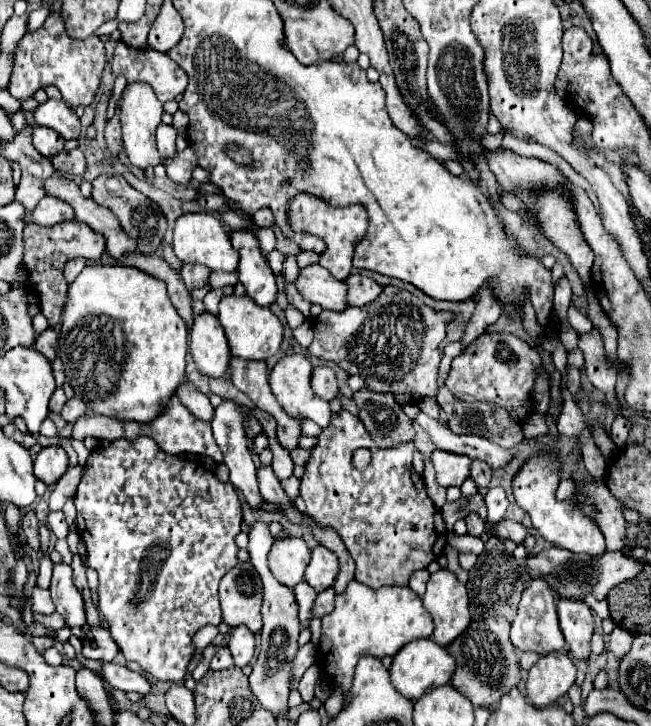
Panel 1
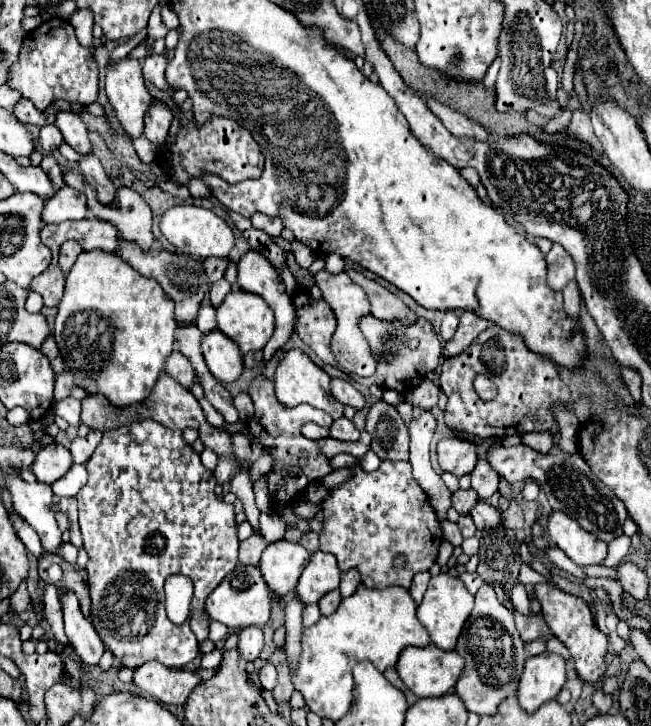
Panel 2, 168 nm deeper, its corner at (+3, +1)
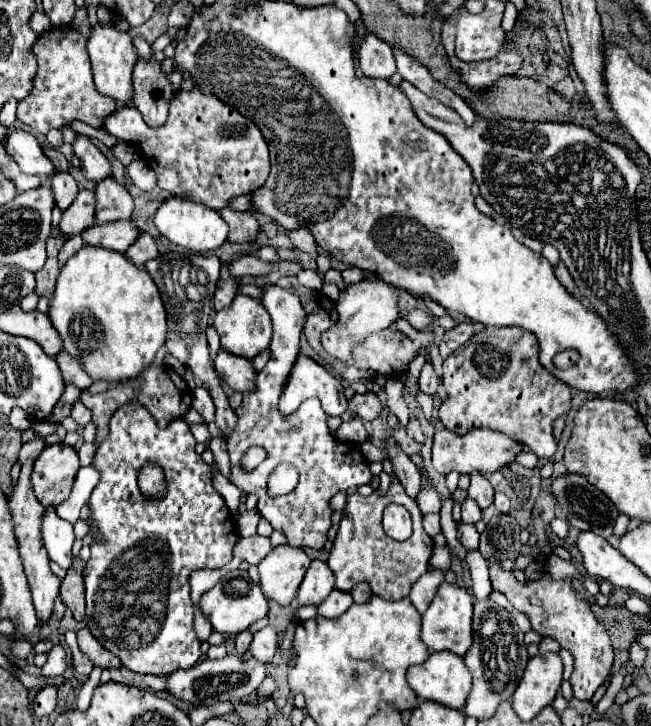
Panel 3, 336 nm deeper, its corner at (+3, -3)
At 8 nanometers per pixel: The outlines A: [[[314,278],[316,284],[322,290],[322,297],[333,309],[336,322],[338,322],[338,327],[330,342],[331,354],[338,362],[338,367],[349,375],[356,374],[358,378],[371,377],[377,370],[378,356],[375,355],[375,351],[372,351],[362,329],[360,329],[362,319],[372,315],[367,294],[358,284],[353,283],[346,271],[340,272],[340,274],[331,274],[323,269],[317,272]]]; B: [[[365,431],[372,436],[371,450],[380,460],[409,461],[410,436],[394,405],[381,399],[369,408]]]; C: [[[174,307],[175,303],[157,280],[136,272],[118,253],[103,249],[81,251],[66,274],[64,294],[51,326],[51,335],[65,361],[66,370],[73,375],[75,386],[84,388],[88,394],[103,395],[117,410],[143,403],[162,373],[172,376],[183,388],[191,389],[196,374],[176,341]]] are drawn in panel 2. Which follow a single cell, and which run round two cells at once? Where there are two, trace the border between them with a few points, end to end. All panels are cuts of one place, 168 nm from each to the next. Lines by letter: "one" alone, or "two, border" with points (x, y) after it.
A: one
B: one
C: two, border (176, 341), (163, 364), (164, 372)

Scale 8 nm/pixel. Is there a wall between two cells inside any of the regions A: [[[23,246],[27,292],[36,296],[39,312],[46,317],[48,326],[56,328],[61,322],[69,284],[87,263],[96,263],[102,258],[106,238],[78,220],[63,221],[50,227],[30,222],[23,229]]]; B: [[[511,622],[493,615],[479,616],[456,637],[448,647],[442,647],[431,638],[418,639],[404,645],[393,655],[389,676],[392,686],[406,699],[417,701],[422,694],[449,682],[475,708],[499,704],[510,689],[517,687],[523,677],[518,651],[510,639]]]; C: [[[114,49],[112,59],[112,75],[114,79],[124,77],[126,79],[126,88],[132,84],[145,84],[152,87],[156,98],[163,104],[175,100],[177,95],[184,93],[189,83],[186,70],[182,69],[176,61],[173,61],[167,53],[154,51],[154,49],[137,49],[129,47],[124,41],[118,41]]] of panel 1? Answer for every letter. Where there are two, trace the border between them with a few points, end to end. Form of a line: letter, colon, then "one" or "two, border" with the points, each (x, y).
A: two, border (88, 262), (84, 258), (77, 256), (72, 258), (63, 267), (62, 274), (68, 284)
B: two, border (445, 647), (455, 663), (449, 682)
C: one

